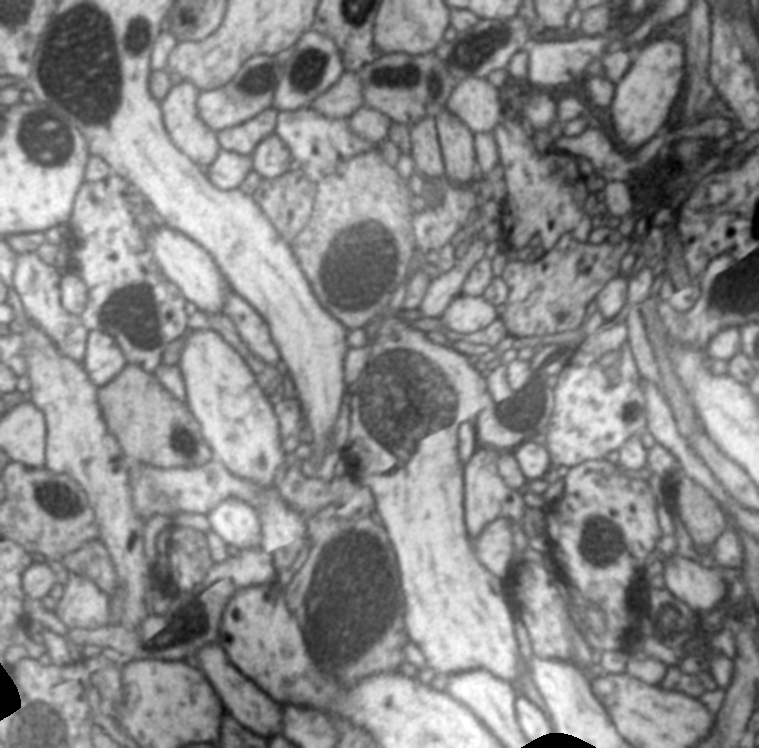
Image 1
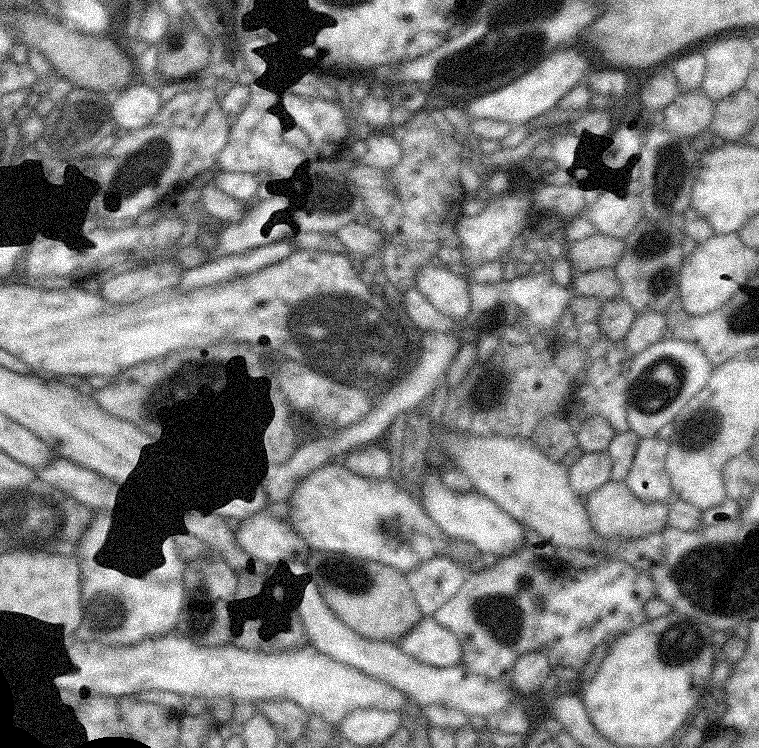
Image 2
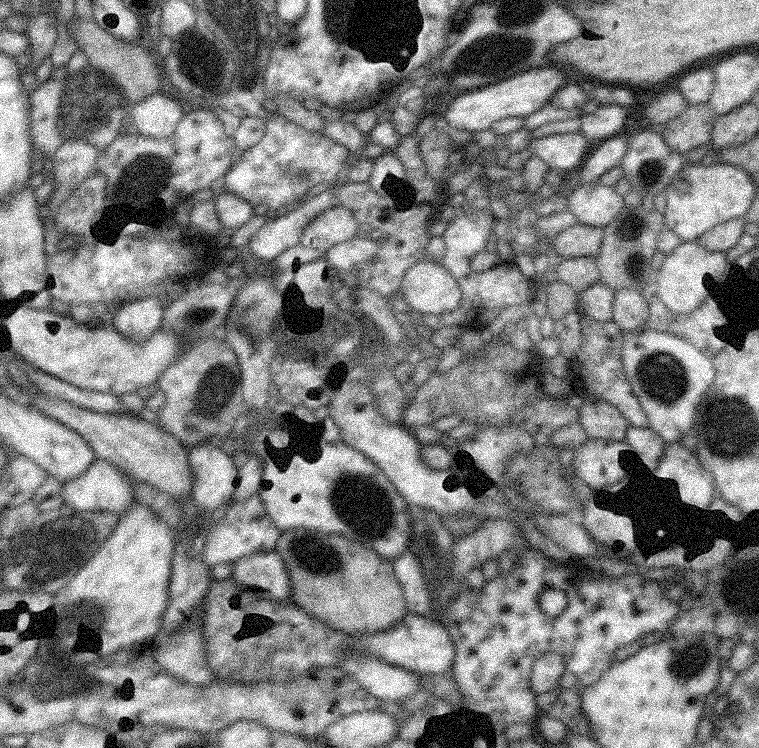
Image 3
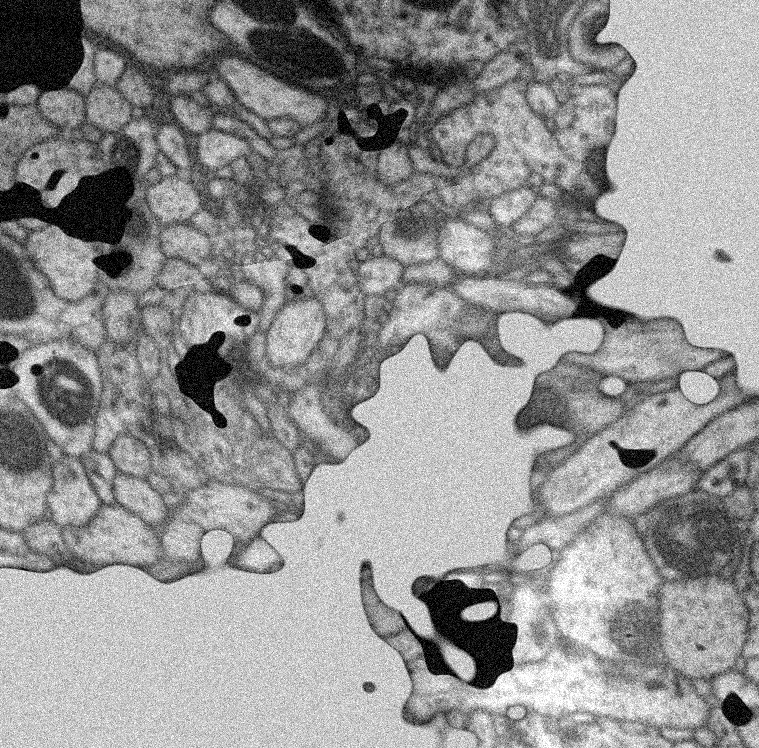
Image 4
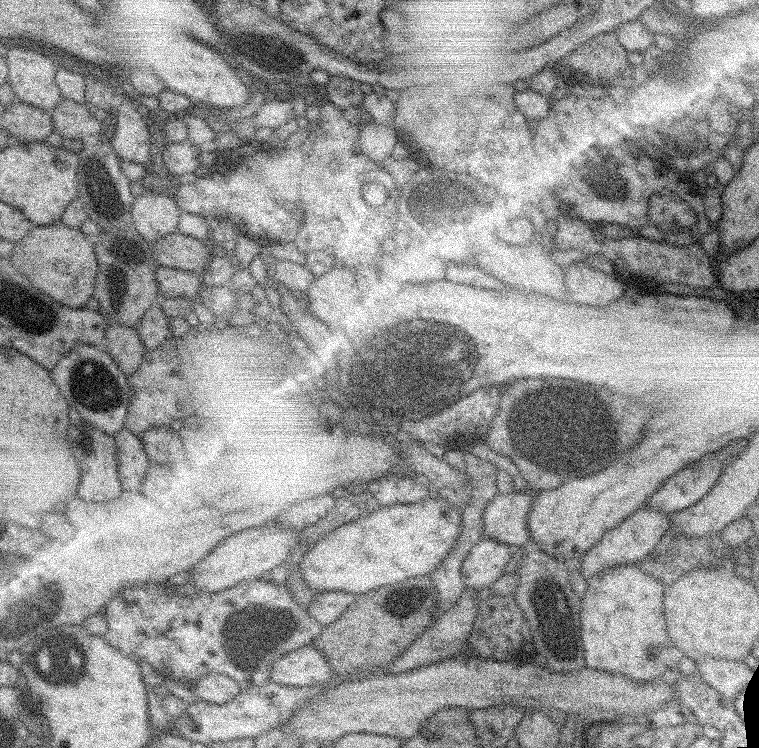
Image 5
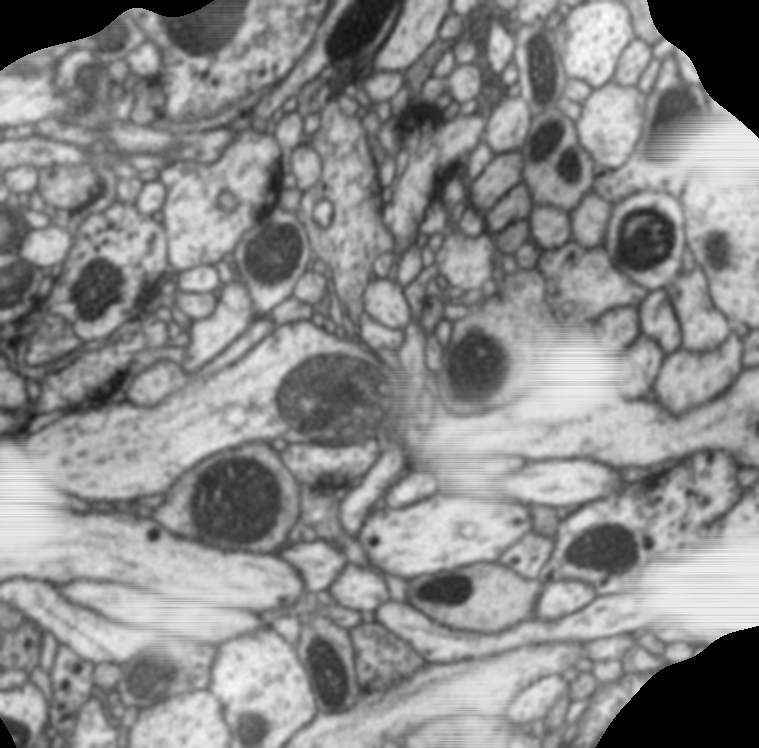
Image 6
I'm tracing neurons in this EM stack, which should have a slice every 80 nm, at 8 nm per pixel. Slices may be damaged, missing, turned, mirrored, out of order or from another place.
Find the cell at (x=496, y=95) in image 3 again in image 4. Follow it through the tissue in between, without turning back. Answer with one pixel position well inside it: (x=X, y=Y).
(x=266, y=95)

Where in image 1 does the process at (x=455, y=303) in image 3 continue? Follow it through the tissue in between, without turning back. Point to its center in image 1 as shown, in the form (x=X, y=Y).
(x=465, y=314)

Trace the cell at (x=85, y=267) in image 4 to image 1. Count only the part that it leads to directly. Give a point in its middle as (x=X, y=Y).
(x=412, y=15)

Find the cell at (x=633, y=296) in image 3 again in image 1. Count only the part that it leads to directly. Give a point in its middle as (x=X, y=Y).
(x=348, y=94)

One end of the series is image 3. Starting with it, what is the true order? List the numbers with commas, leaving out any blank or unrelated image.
3, 4, 2, 6, 5, 1

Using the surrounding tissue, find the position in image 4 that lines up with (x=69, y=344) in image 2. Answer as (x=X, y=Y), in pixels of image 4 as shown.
(x=667, y=345)

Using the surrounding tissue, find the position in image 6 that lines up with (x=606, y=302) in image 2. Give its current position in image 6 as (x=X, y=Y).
(x=526, y=217)

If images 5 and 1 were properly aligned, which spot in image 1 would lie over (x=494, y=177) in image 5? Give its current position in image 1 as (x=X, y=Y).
(x=554, y=433)

